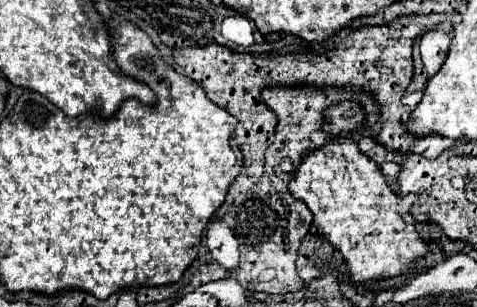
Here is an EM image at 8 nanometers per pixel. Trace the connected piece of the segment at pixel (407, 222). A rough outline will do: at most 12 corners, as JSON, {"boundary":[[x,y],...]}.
{"boundary":[[353,138],[307,154],[289,184],[355,282],[427,252]]}

